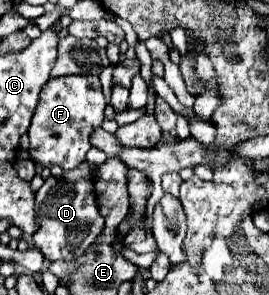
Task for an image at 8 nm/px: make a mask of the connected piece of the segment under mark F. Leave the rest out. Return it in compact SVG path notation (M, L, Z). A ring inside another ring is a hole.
M65 75L49 79L41 91L41 99L29 127L29 153L33 161L43 167L59 165L61 169L75 169L85 161L87 151L91 149L89 135L93 125L103 123L103 111L105 95L97 75Z

